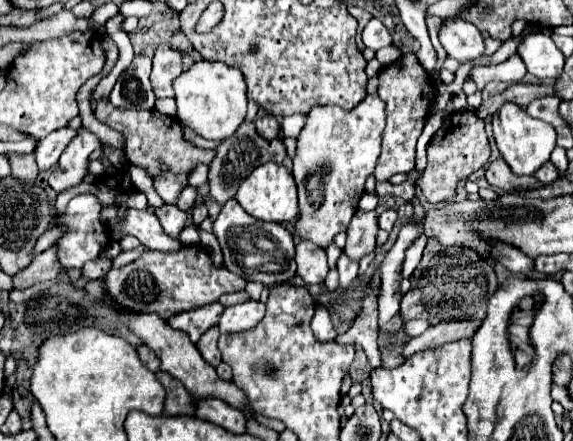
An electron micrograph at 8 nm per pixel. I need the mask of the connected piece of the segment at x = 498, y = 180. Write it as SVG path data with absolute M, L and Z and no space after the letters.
M502 158L494 160L494 162L488 166L488 170L486 170L486 180L488 180L490 186L500 188L500 190L530 188L530 186L533 189L542 189L546 187L532 176L516 176L516 174L510 170L510 166L508 166Z

